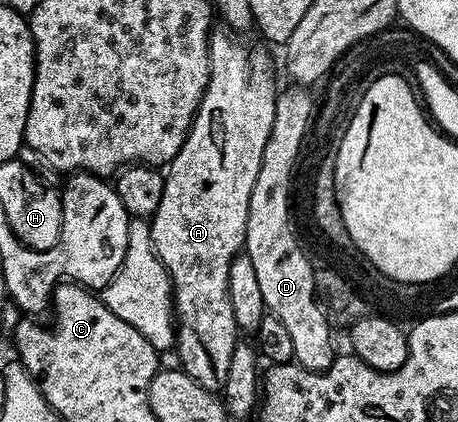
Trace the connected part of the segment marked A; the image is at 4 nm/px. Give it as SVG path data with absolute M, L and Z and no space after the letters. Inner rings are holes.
M229 30L214 31L209 37L209 81L207 90L197 107L197 113L193 115L193 124L189 127L189 133L185 136L183 146L179 154L170 160L167 171L164 173L165 185L163 186L163 198L159 198L159 206L153 211L151 217L151 238L153 249L163 262L163 266L169 272L169 278L173 282L173 295L171 308L175 313L177 325L177 343L175 353L181 359L180 367L192 380L199 382L208 392L220 393L227 382L227 370L231 366L231 354L239 342L239 329L235 322L235 314L231 310L231 298L227 290L227 270L231 270L231 262L237 256L242 255L245 247L245 231L247 230L247 214L251 206L251 190L255 190L255 178L259 178L259 166L263 162L263 146L267 146L269 127L275 122L275 106L279 95L279 87L273 80L269 80L269 65L273 60L261 48L248 48L240 35Z

